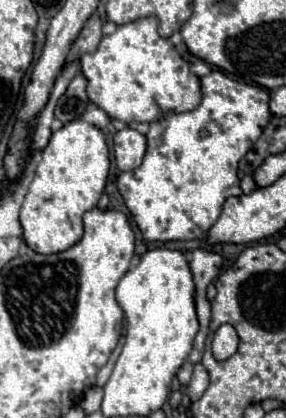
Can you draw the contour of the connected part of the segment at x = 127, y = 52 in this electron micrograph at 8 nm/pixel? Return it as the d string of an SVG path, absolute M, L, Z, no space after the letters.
M143 17L119 25L115 33L101 39L95 53L81 57L81 69L89 81L87 95L111 119L151 123L169 111L193 111L201 103L199 77L191 73L189 63L177 53L175 45L159 37L155 21L155 17Z

